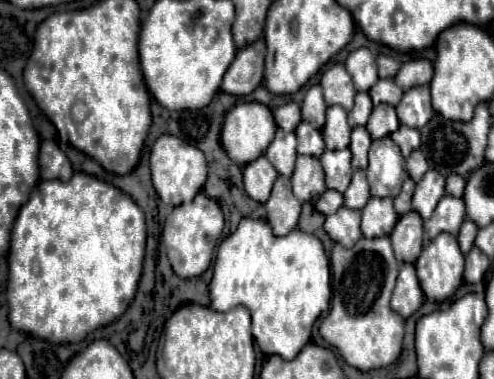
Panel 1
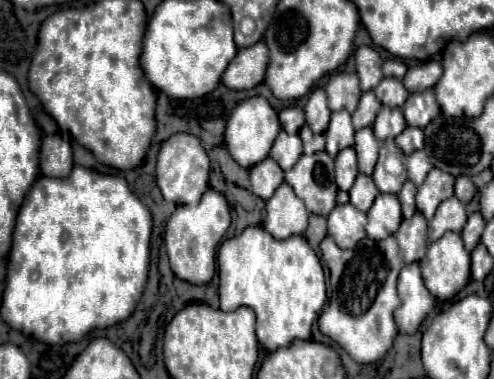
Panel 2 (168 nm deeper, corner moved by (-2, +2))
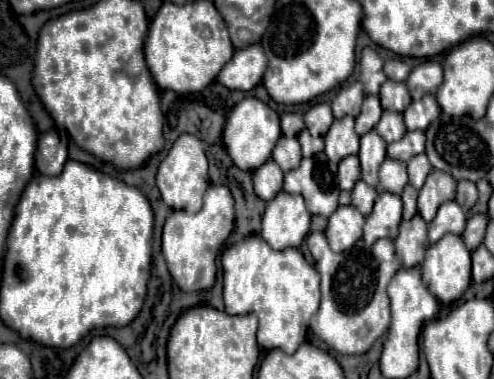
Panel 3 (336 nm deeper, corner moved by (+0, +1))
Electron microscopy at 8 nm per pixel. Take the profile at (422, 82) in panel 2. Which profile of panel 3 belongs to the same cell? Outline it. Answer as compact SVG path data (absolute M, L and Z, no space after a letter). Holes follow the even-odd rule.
M436 61L420 63L418 67L412 69L412 73L406 81L410 97L414 101L418 101L426 93L436 93L442 79L444 79L444 75L442 75L442 65L440 63L436 63Z

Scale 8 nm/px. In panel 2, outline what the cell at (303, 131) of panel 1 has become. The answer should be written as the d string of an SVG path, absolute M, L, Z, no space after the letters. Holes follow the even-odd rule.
M306 124L300 130L300 138L304 142L304 152L306 154L314 154L314 152L322 152L324 150L324 136L322 134L314 134Z

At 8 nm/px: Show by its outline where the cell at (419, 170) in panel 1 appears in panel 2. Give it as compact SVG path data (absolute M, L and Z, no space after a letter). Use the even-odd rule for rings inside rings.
M424 150L412 152L412 154L408 156L408 178L410 178L416 186L420 186L420 184L424 182L426 174L428 174L430 170L432 170L432 164L430 164L430 160L428 160L428 156L426 156Z

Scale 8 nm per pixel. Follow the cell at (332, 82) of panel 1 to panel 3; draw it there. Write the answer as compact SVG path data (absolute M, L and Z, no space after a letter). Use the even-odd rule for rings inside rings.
M360 81L344 87L338 91L336 99L332 101L332 111L334 111L334 117L340 119L344 115L352 115L356 117L360 113L360 107L362 107L362 101L364 101L364 91L362 91L362 85Z

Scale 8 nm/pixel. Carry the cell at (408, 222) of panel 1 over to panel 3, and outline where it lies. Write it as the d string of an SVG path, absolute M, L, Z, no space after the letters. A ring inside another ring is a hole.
M416 215L410 221L402 221L400 225L400 233L394 239L396 245L396 255L400 257L404 267L412 267L412 265L420 265L428 247L428 235L426 235L426 221Z

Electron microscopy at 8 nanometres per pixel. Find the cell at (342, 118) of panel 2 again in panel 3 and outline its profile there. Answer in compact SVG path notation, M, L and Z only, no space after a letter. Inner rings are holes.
M342 117L332 123L332 129L326 133L326 149L324 153L328 155L330 161L342 161L348 155L358 153L360 143L358 135L354 131L354 119L352 117Z

